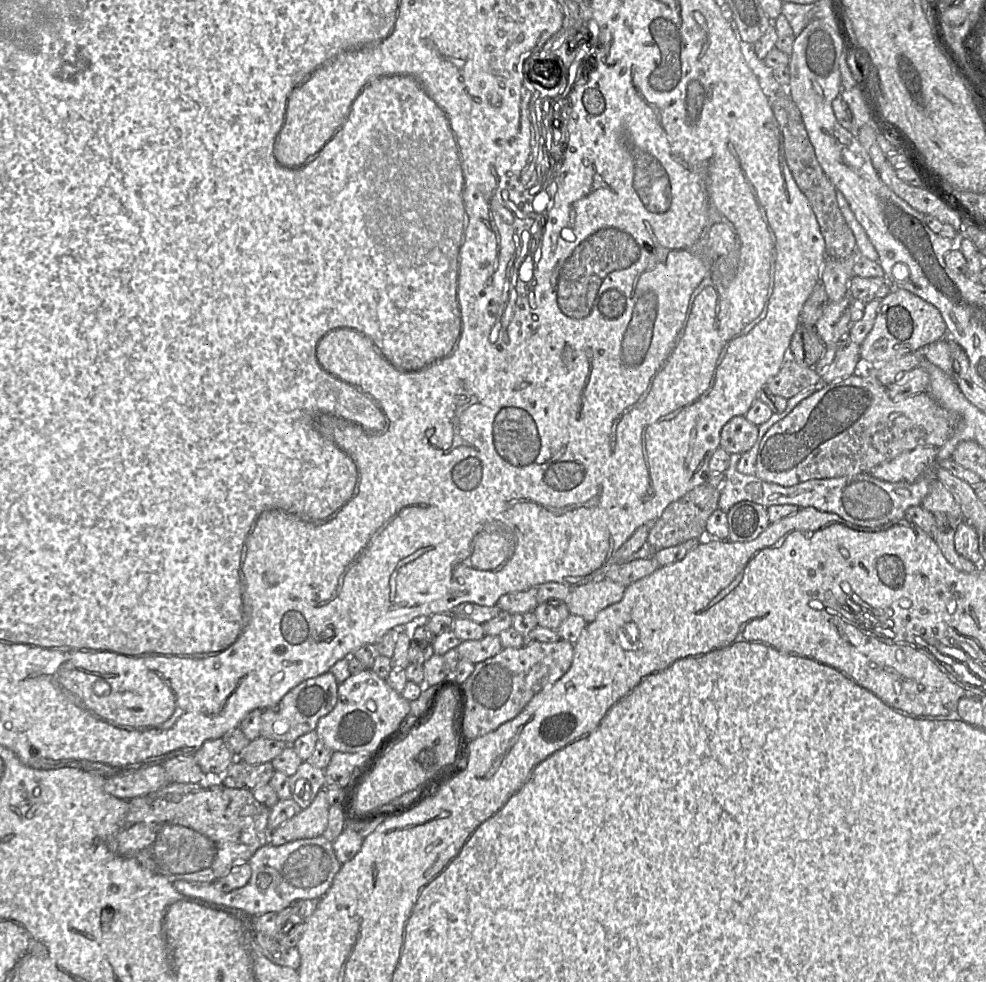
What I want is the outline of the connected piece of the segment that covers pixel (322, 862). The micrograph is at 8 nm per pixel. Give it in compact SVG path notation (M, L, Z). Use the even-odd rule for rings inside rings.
M322 835L290 841L280 846L267 843L253 854L248 863L251 868L249 881L243 887L230 892L219 891L214 883L176 880L173 885L185 898L200 899L205 902L240 909L253 917L267 912L280 912L294 901L321 899L341 868L341 863L334 853L332 842ZM260 874L270 876L270 884L264 890L260 889L257 884L257 878Z

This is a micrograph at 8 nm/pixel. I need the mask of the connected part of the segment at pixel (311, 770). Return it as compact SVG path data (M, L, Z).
M302 761L296 772L289 777L291 798L301 807L307 808L318 791L325 788L324 770L308 761Z

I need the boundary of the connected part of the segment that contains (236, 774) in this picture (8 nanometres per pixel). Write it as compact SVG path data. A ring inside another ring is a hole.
M235 759L228 770L219 778L219 783L228 788L252 791L269 783L273 774L274 768L271 762L248 764Z

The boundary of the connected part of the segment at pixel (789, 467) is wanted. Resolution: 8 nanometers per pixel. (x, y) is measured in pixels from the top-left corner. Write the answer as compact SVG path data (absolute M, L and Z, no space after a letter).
M854 373L815 391L766 432L755 475L769 483L793 486L811 479L869 472L918 446L942 446L958 422L958 416L940 406L927 391L893 400L875 378Z

